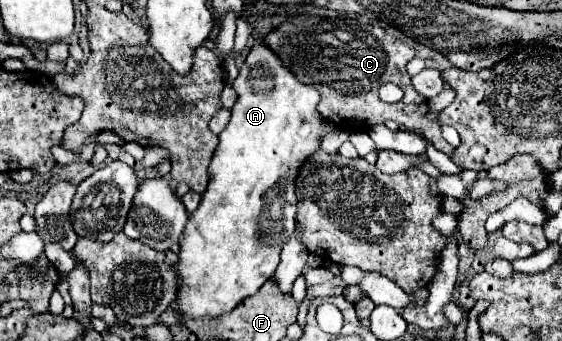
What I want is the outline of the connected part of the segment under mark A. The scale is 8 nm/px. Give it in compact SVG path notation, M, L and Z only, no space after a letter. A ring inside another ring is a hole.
M259 37L251 47L239 77L231 85L239 99L231 109L231 121L219 135L217 151L209 165L209 185L201 197L199 209L189 217L183 231L179 263L175 271L179 275L177 309L187 317L221 315L237 307L245 297L257 293L267 279L273 277L279 265L279 253L289 233L295 229L295 179L305 159L321 149L321 139L336 127L317 113L319 93L315 87L301 83L279 59L265 47L265 37Z

